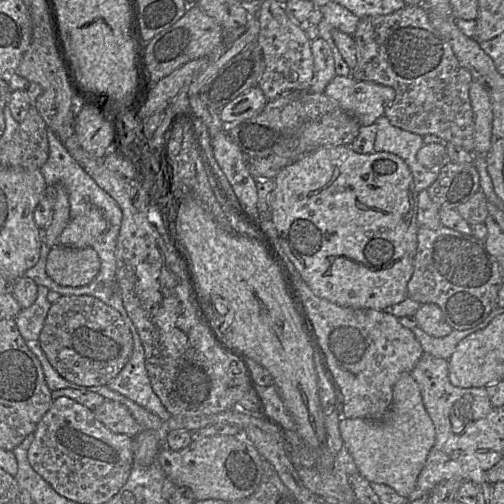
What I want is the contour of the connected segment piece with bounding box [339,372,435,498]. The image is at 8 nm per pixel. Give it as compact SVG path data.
M410 372L402 373L393 387L392 403L381 422L361 418L342 418L339 431L354 459L359 474L370 483L385 484L408 498L435 441L435 428L423 401L418 384Z

